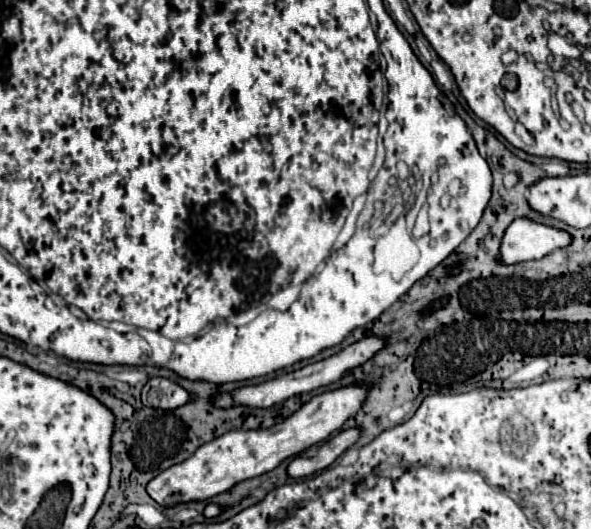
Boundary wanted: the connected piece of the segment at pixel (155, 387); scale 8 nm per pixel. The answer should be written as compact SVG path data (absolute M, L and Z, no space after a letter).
M155 377L155 379L149 379L147 385L143 387L141 401L149 407L177 409L177 407L183 407L191 401L191 393L169 379Z

